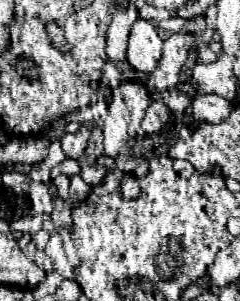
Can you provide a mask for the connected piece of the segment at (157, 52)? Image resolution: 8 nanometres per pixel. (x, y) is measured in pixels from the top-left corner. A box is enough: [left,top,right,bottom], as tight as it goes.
[127,18,163,74]

